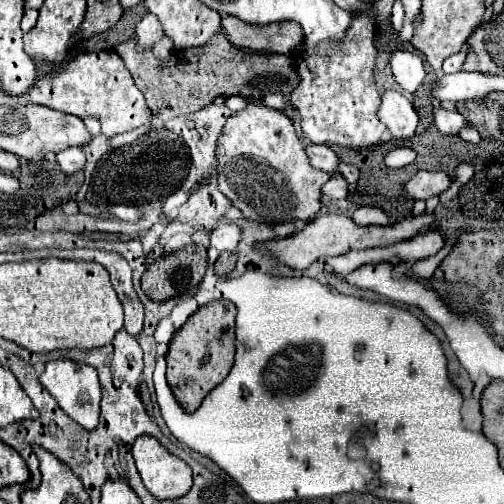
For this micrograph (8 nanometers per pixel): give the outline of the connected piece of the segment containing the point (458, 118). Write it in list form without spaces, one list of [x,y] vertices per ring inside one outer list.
[[[439,108],[435,110],[435,126],[441,134],[459,134],[459,130],[467,126],[467,120],[457,110],[449,112],[445,108]]]

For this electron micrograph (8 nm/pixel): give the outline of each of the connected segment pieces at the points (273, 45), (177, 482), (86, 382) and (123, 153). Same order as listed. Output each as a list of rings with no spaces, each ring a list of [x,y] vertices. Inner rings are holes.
[[[235,16],[221,18],[223,34],[233,46],[255,52],[275,52],[291,56],[303,40],[303,28],[297,22],[273,22],[267,26],[251,26]]]
[[[139,436],[133,444],[133,458],[145,488],[159,500],[175,500],[189,492],[191,468],[167,452],[157,438]]]
[[[51,360],[45,364],[43,374],[39,376],[41,384],[51,392],[51,396],[59,402],[59,406],[71,416],[77,424],[87,430],[93,430],[99,424],[99,402],[101,402],[101,386],[99,376],[93,366],[73,362],[73,360]]]
[[[151,128],[143,138],[133,144],[111,150],[97,162],[93,172],[87,200],[91,204],[129,204],[139,206],[145,202],[155,202],[171,196],[177,188],[181,188],[191,168],[189,158],[183,156],[181,140],[175,140],[175,134],[167,134],[167,128]]]

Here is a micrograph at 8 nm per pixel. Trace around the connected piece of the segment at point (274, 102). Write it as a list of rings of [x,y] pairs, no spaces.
[[[279,94],[263,96],[263,98],[261,98],[261,104],[263,104],[263,106],[269,106],[269,108],[275,108],[275,110],[281,110],[281,108],[287,106],[287,98],[285,98],[285,96],[279,96]]]

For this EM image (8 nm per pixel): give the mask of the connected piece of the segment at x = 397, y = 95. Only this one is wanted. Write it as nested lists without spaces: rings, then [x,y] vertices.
[[[387,90],[377,114],[395,138],[411,138],[415,134],[419,118],[413,104],[401,92]]]

